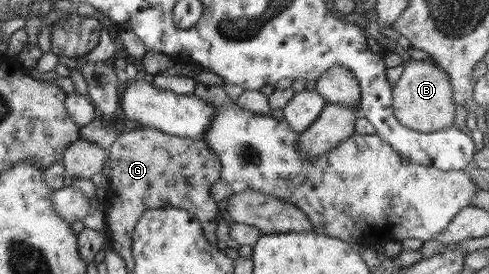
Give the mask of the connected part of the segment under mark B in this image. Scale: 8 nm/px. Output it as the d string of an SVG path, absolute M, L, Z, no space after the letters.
M411 60L392 87L394 115L401 125L421 133L433 133L455 126L456 108L447 73L432 61Z

